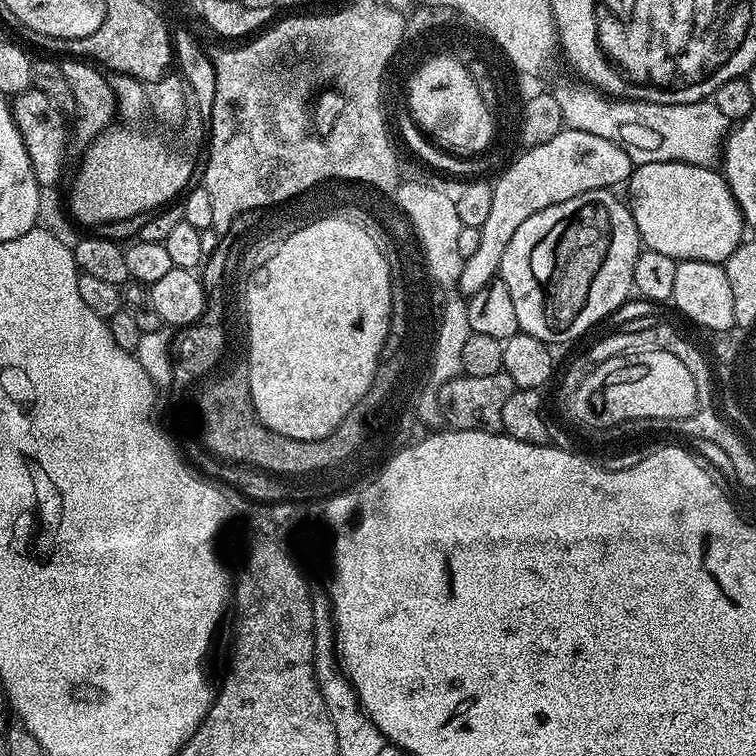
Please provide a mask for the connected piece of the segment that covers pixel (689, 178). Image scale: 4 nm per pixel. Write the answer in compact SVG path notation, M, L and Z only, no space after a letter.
M678 160L650 162L633 167L632 174L626 181L626 200L631 207L644 248L658 250L658 254L666 254L678 262L701 260L719 265L723 265L730 258L730 254L734 254L734 250L746 236L744 216L723 175L714 169L715 167L702 164L681 164Z

